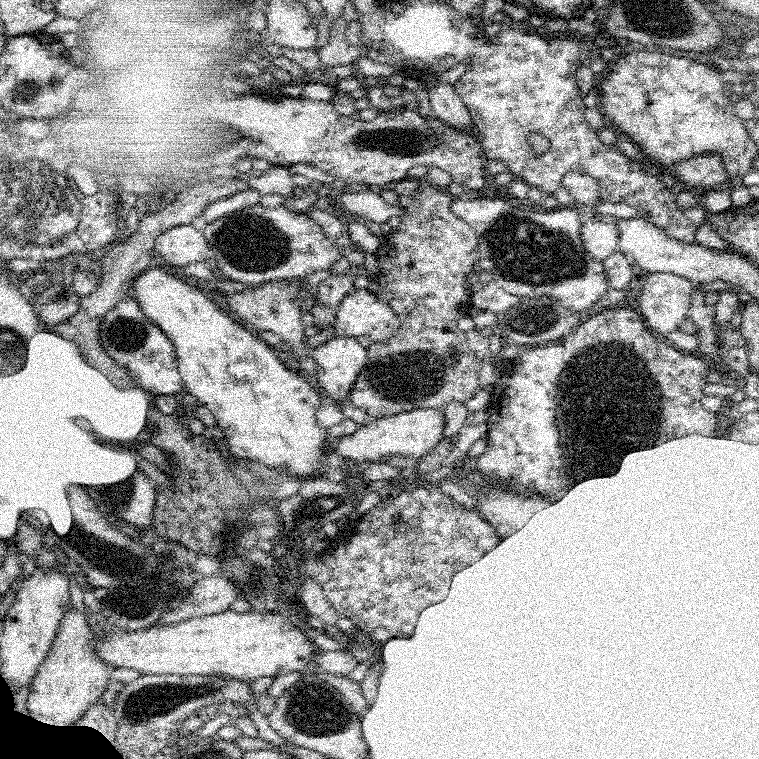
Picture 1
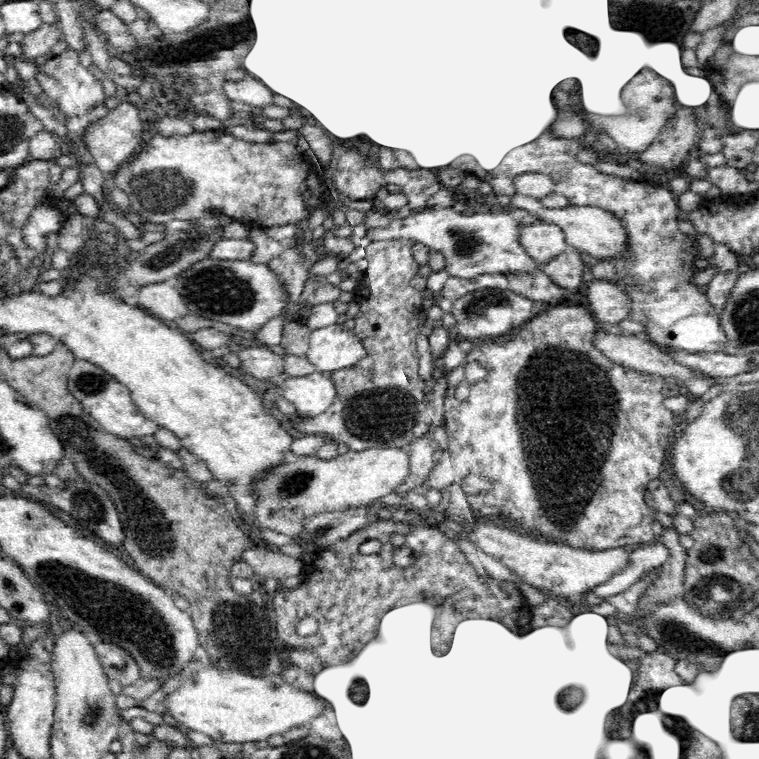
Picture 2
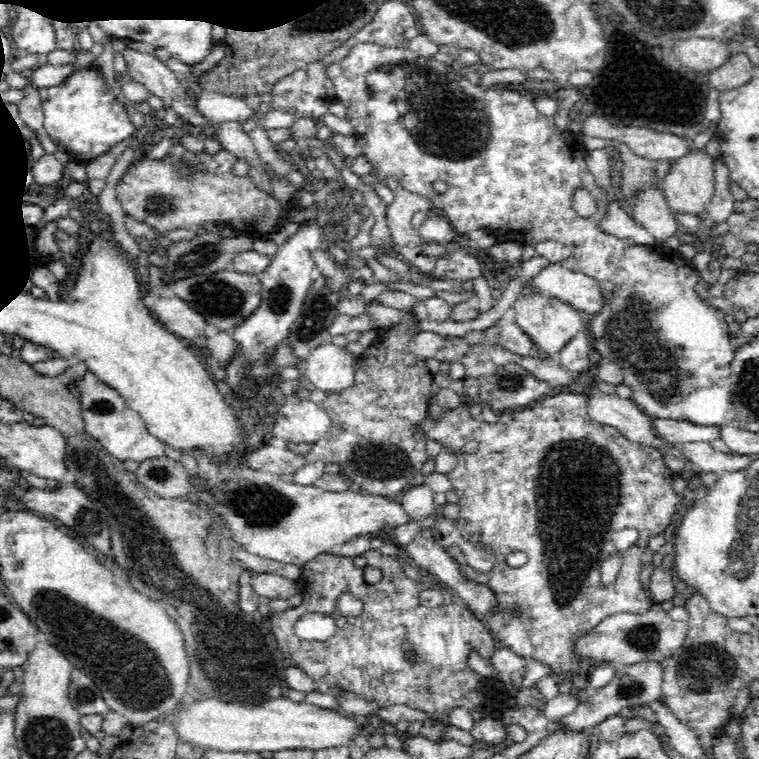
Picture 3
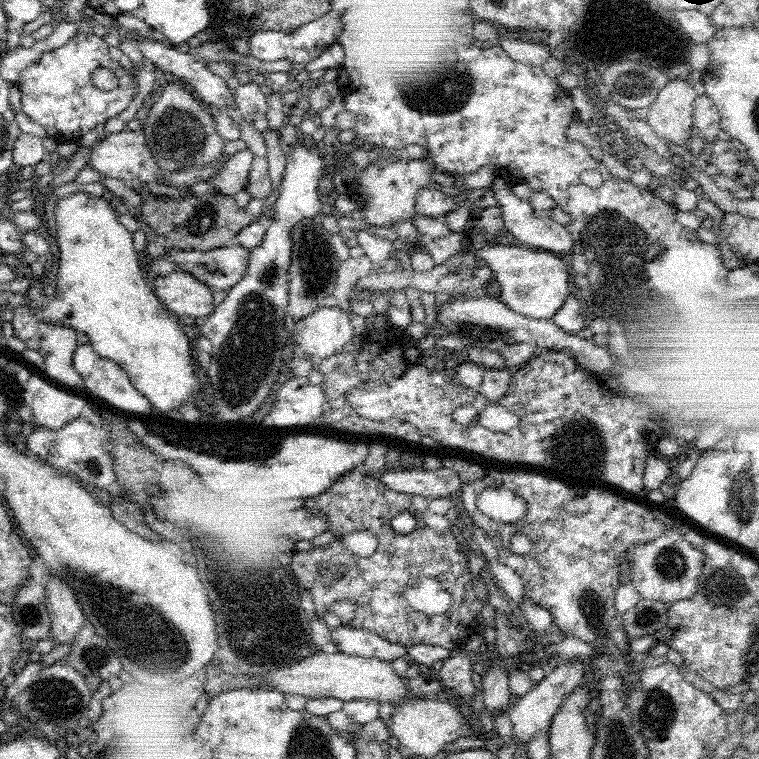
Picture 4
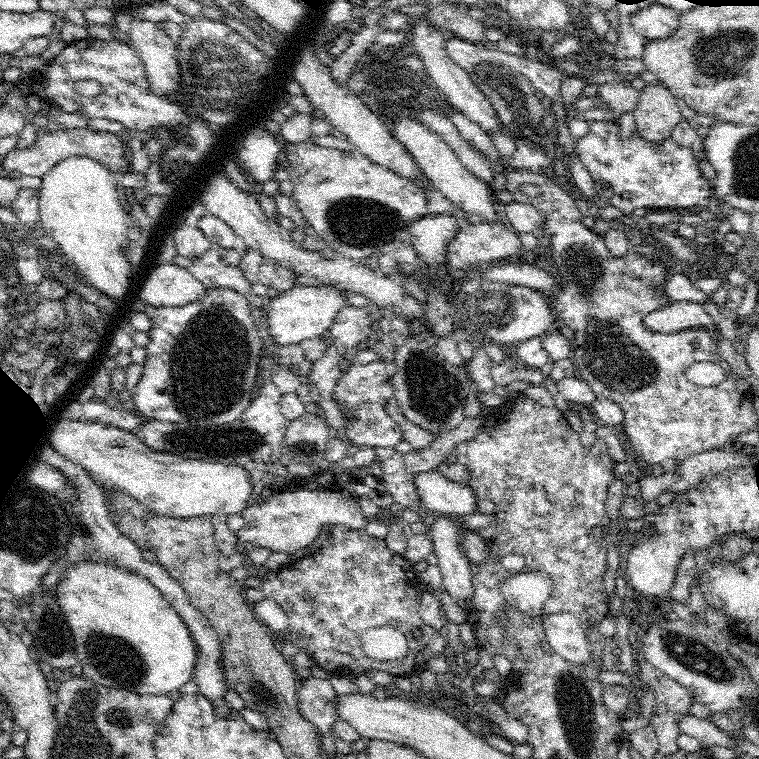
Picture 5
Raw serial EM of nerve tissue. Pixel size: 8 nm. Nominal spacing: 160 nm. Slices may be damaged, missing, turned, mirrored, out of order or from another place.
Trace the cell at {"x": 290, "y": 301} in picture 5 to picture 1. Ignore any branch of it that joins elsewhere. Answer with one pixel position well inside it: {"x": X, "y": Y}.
{"x": 362, "y": 313}

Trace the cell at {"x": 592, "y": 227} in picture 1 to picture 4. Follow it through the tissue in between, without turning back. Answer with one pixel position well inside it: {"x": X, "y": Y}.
{"x": 535, "y": 284}

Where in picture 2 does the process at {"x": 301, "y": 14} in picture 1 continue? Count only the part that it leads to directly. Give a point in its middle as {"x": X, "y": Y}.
{"x": 251, "y": 92}

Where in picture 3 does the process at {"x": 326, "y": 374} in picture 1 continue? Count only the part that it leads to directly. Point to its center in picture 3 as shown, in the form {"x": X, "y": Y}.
{"x": 301, "y": 422}

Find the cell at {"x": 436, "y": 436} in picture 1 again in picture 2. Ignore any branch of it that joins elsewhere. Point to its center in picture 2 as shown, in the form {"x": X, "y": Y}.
{"x": 305, "y": 486}

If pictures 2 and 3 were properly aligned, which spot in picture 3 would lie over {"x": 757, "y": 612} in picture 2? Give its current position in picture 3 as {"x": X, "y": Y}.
{"x": 738, "y": 690}

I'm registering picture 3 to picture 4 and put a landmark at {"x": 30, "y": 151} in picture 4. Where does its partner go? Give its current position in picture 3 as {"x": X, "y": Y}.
{"x": 44, "y": 173}

